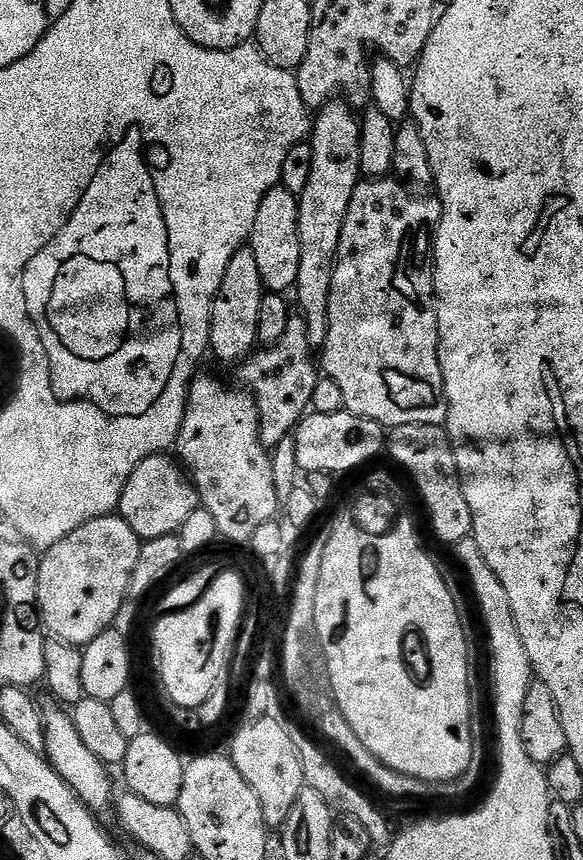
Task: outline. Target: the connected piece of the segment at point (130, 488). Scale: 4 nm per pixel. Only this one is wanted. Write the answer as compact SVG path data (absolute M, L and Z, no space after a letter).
M161 454L146 458L137 466L134 474L130 474L122 490L118 514L127 522L130 530L145 541L177 535L186 518L190 518L190 514L194 514L199 507L200 496L187 471L171 455Z

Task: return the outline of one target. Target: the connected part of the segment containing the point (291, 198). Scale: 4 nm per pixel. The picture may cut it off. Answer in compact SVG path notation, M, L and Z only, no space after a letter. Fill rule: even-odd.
M282 186L271 188L258 206L258 218L254 218L254 230L250 247L258 262L258 274L262 274L265 289L272 294L288 294L296 287L298 262L300 261L300 239L298 238L297 193Z

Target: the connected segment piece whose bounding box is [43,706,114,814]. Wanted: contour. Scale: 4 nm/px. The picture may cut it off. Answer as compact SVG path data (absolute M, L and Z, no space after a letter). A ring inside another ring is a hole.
M52 706L56 708L47 708L45 707L43 709L44 714L44 752L46 753L46 759L49 764L52 765L52 768L54 771L59 774L60 777L62 777L63 780L74 790L74 794L78 794L78 798L81 800L84 805L86 805L91 812L97 813L97 814L103 814L104 811L111 809L114 804L114 791L112 792L112 780L110 777L108 777L109 769L104 765L104 763L99 760L98 758L94 758L94 754L90 754L90 749L85 746L84 743L82 743L82 738L78 738L78 730L74 730L74 722L72 721L71 715L63 707L60 706Z

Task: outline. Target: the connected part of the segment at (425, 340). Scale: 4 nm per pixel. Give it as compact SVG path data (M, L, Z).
M368 178L357 184L354 194L350 198L350 206L346 210L346 222L342 226L342 238L338 242L338 254L330 286L328 333L322 349L322 355L324 355L324 360L322 356L322 372L327 379L338 382L347 411L353 412L355 416L365 416L374 422L383 424L388 430L411 424L444 426L448 423L448 399L444 397L444 379L440 365L440 339L438 338L438 322L436 321L437 299L432 283L433 265L430 263L433 245L433 241L430 239L430 226L439 224L441 211L442 205L439 199L413 194L395 178Z

